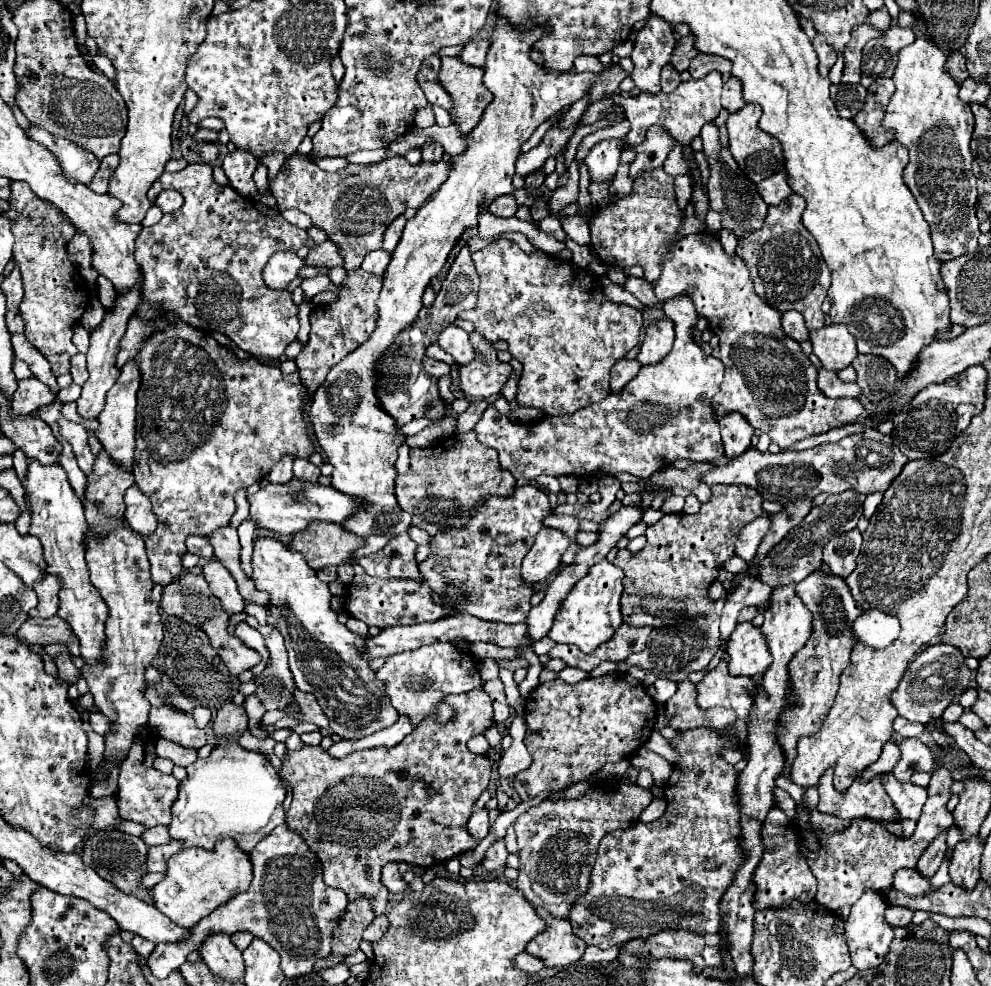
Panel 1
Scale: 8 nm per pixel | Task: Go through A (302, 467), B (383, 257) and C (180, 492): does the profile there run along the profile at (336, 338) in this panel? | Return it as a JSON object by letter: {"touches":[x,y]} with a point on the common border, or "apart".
{"A":"apart","B":{"touches":[370,271]},"C":{"touches":[303,384]}}

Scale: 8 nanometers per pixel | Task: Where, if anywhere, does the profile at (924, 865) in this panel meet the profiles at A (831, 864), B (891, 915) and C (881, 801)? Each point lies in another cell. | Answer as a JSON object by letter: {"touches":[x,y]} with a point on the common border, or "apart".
{"A":{"touches":[927,848]},"B":"apart","C":"apart"}

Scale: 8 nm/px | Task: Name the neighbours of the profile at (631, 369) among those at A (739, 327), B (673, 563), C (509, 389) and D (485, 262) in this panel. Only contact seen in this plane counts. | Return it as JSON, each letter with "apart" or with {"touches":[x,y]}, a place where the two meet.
{"A":"apart","B":"apart","C":"apart","D":{"touches":[610,372]}}

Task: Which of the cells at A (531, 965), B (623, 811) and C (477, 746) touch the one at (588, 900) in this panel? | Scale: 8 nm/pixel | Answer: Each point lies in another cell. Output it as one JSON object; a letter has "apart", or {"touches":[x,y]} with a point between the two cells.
{"A":"apart","B":{"touches":[593,864]},"C":"apart"}

